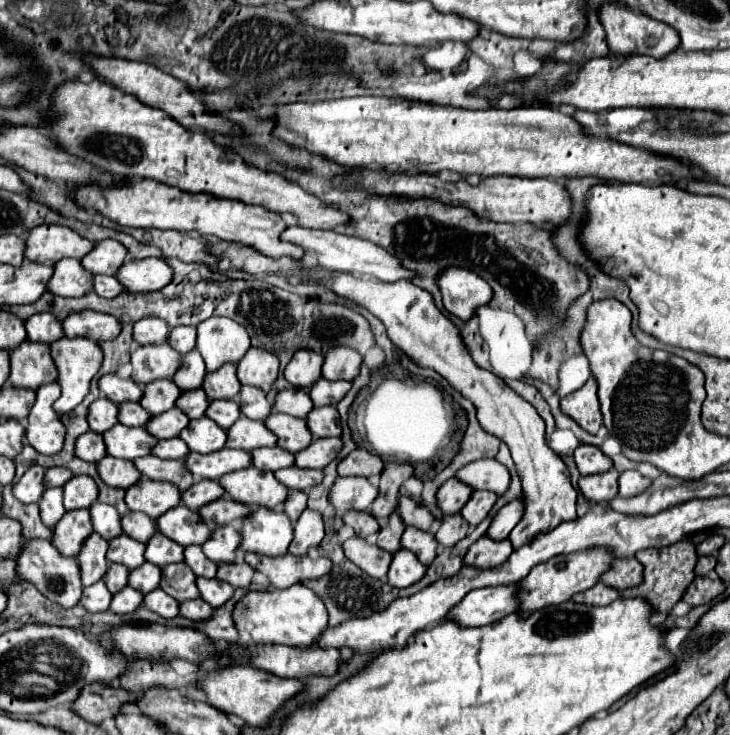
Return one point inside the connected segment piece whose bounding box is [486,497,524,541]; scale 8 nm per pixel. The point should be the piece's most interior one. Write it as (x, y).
(509, 515)

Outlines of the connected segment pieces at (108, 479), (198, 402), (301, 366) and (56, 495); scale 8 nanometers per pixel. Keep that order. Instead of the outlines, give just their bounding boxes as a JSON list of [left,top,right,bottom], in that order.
[[98,457,142,489],[176,389,208,419],[284,349,324,389],[40,487,66,527]]

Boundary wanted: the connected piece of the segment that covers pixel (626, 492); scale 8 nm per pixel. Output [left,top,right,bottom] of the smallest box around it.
[620,471,650,497]

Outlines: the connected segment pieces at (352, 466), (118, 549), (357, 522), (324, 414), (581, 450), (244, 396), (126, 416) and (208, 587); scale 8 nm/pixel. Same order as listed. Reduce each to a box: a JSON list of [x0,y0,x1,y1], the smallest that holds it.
[[338,449,384,477],[108,537,144,569],[342,511,380,539],[306,407,342,437],[574,445,614,475],[238,385,272,421],[118,403,150,427],[198,577,234,609]]

